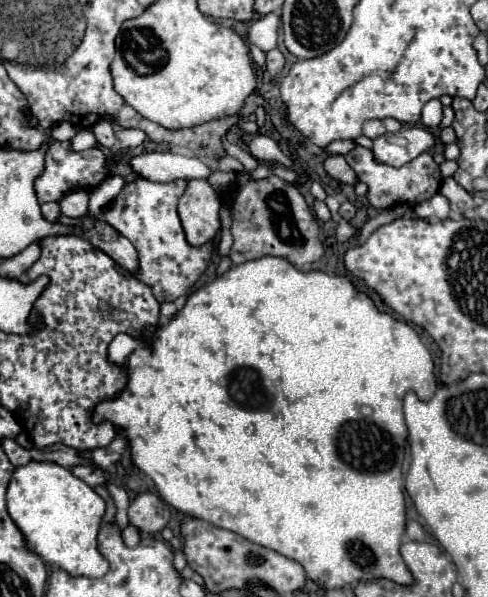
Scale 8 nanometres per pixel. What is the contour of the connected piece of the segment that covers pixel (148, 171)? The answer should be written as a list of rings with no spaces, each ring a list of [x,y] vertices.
[[[171,151],[143,153],[131,161],[133,171],[141,177],[157,183],[169,183],[175,179],[209,179],[211,169],[197,157],[183,157]]]

